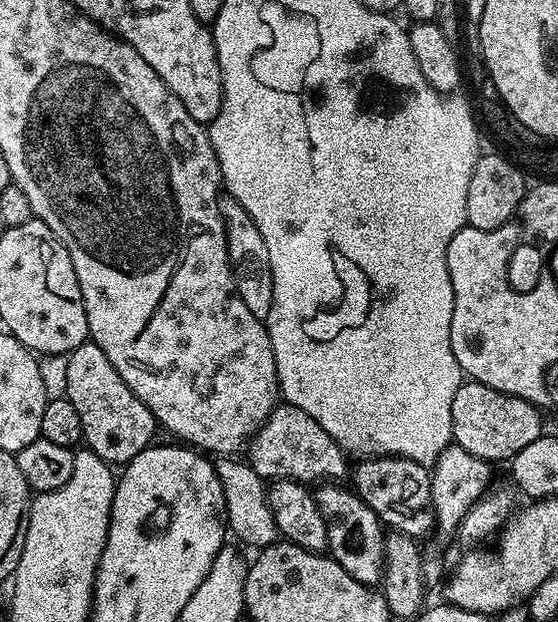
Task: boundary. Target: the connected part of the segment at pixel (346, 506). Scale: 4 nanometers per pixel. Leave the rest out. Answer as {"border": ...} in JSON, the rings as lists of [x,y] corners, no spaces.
{"border":[[[321,484],[313,490],[313,498],[319,504],[319,512],[323,512],[323,525],[327,527],[328,553],[345,572],[350,572],[355,580],[365,585],[378,585],[384,573],[383,548],[386,531],[383,524],[375,516],[375,512],[352,489],[344,490],[341,484]]]}

